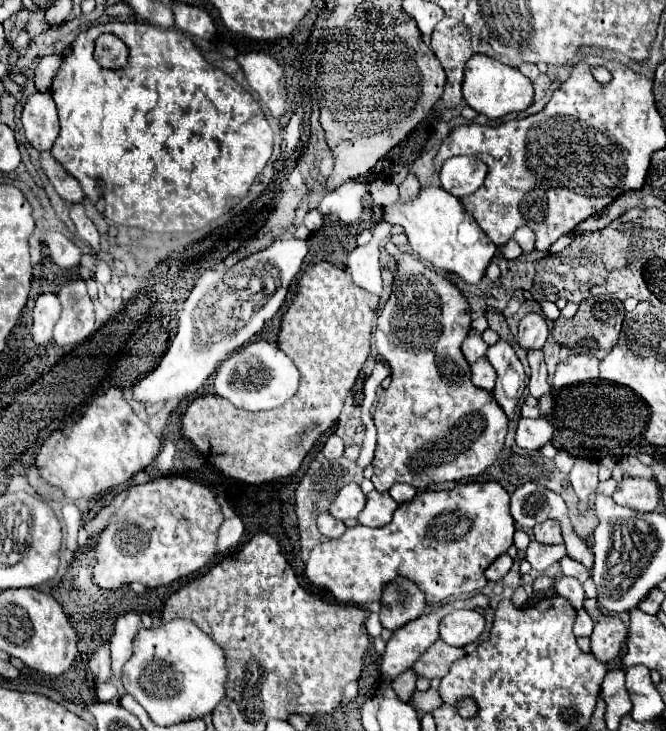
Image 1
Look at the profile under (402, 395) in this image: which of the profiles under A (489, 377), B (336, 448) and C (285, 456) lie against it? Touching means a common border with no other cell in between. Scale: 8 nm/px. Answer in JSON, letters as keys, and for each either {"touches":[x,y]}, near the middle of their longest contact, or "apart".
{"A":{"touches":[474,383]},"B":"apart","C":{"touches":[374,326]}}

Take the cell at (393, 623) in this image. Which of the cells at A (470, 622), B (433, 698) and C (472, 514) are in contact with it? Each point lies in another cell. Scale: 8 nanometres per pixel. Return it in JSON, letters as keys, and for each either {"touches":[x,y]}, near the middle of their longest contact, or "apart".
{"A":"apart","B":"apart","C":{"touches":[405,577]}}

